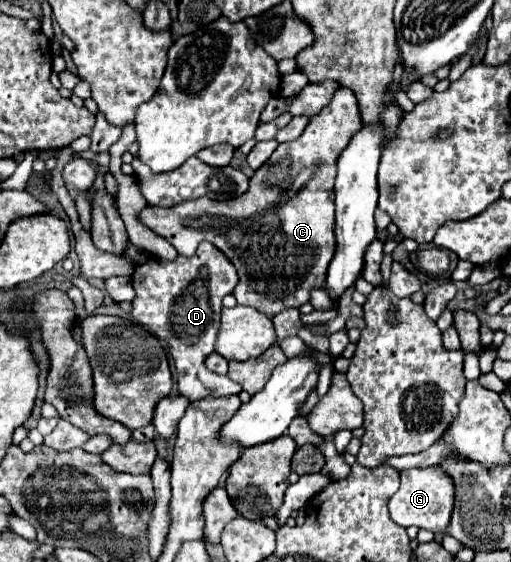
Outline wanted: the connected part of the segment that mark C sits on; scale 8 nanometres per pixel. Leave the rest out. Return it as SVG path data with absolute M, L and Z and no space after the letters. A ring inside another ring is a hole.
M339 87L327 107L321 109L315 117L309 119L303 135L291 143L281 143L271 159L255 171L251 177L249 191L231 201L213 201L213 199L193 199L183 201L175 207L151 207L147 205L139 213L139 221L149 227L159 237L167 239L183 257L193 257L201 241L213 243L223 251L229 261L237 267L241 283L237 283L233 295L237 303L251 305L265 315L275 315L287 307L301 307L309 301L313 287L323 287L323 273L335 255L335 193L333 183L337 175L337 159L343 149L349 145L351 137L363 127L359 115L359 103L351 89ZM313 167L309 181L299 181L305 169Z

